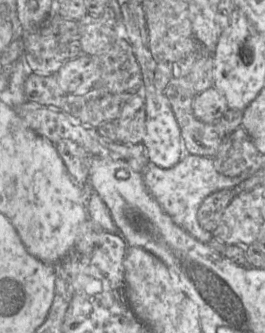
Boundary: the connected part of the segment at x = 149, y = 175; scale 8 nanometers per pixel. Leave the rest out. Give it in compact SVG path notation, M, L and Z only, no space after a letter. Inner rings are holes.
M191 154L170 169L160 168L148 160L141 173L147 190L173 222L196 240L206 244L210 243L213 234L199 225L197 220L199 207L209 195L220 190L233 189L246 179L246 175L224 176L216 171L211 157Z

